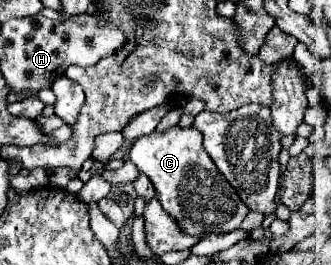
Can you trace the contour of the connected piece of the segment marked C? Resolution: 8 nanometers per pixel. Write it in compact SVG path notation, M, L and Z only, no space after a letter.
M174 125L166 131L154 131L136 139L130 149L130 161L154 183L164 211L178 221L184 233L198 237L206 237L208 233L228 233L238 229L248 213L248 207L236 197L236 191L202 147L202 133L194 127L182 129Z

